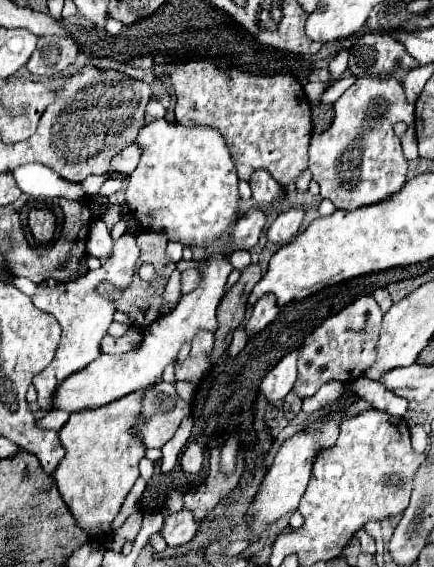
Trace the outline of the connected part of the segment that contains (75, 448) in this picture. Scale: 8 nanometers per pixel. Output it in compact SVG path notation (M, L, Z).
M135 391L105 407L71 413L69 421L59 431L65 457L53 471L55 485L77 525L99 543L103 543L109 535L111 523L119 513L123 499L139 477L137 463L143 459L145 447L131 435L131 425L139 417L141 397L143 391Z

